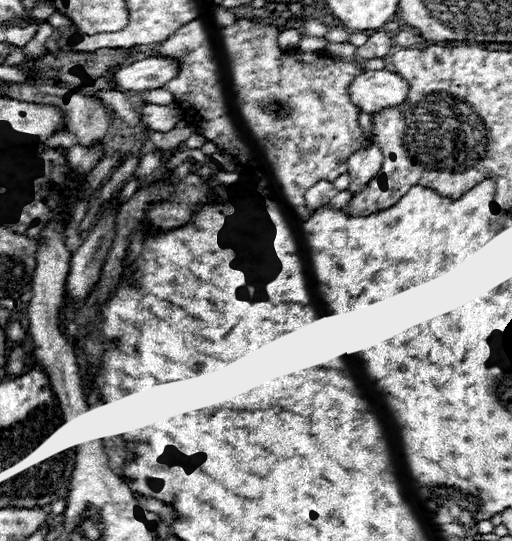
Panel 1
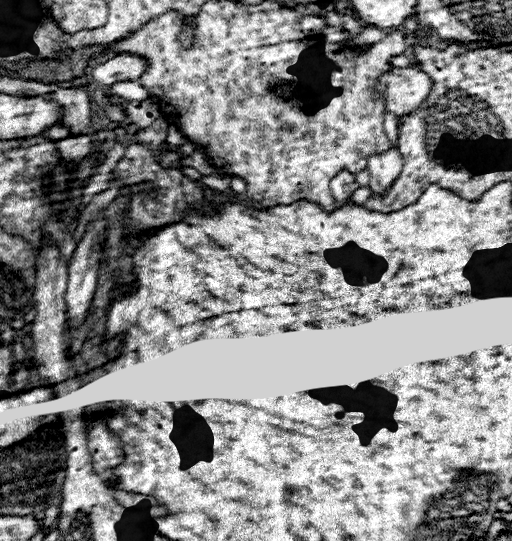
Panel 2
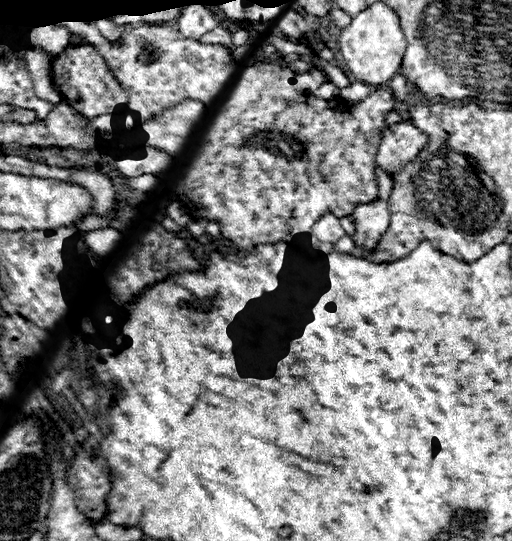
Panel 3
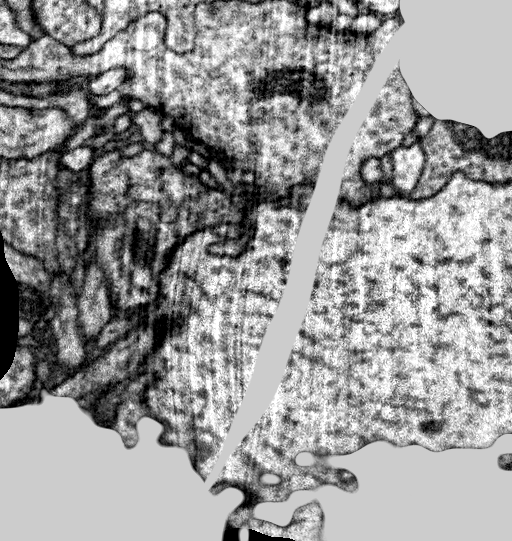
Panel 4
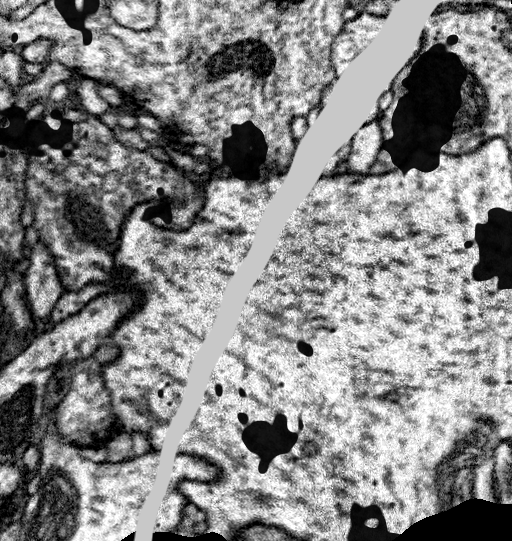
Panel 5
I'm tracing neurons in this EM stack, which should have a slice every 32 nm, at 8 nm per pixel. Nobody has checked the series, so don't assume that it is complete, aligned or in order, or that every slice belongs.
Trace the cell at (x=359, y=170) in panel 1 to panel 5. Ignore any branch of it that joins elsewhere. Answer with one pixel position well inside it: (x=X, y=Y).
(x=366, y=144)

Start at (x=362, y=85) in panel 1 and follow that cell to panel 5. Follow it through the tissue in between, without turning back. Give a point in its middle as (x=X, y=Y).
(x=358, y=36)

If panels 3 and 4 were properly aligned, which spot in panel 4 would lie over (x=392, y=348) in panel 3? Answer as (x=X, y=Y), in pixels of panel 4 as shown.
(x=437, y=282)

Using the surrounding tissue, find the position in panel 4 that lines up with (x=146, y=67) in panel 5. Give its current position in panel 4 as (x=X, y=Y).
(x=190, y=89)

